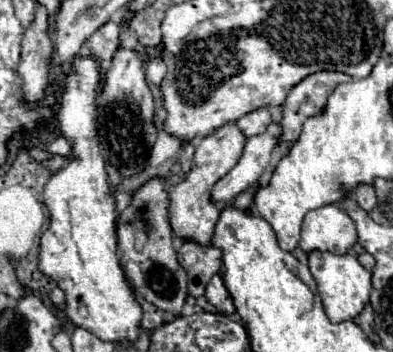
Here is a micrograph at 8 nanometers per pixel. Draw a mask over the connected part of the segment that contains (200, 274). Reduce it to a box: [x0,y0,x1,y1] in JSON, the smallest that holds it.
[178,241,222,297]

